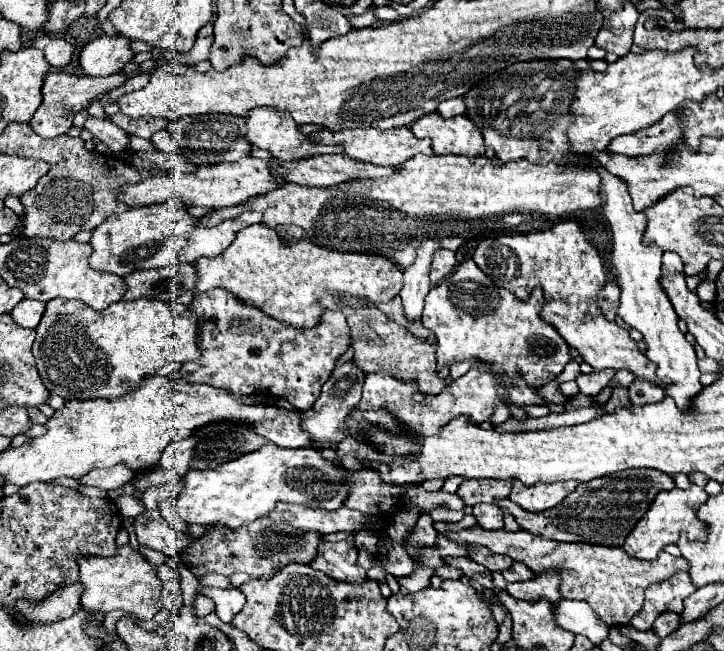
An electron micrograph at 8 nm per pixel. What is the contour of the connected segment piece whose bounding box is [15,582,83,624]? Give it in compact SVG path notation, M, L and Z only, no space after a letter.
M67 584L57 588L55 594L43 598L43 600L17 600L15 610L31 620L31 622L57 622L81 608L79 596L83 592L83 586L77 584Z

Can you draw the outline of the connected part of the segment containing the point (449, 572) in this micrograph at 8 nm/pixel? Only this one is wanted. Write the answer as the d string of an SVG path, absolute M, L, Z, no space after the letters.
M441 566L435 570L433 578L431 578L431 586L439 586L445 578L453 578L453 580L459 580L463 574L457 570L457 568L451 568L451 566Z

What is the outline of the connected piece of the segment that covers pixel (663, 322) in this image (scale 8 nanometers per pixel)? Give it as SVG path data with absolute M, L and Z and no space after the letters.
M599 168L601 174L601 212L609 222L609 228L613 232L613 252L611 252L611 266L615 274L615 282L621 288L621 304L617 314L631 326L637 328L643 334L643 342L647 344L645 356L657 364L657 378L669 380L665 394L671 396L679 410L691 408L691 400L703 390L699 382L699 368L697 368L697 356L693 346L685 340L681 330L677 328L679 316L675 314L667 294L659 286L661 276L661 250L653 246L645 246L641 242L647 216L643 212L637 212L631 204L631 196L627 192L627 184L613 176L611 172Z

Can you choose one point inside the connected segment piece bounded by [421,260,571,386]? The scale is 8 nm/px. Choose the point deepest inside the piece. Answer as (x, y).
(472, 318)

